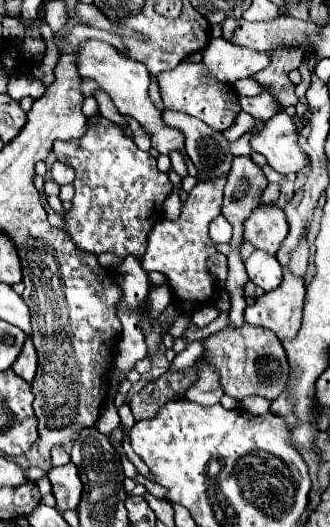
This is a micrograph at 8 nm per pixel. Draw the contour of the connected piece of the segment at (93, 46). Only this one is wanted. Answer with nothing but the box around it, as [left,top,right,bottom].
[75,39,183,153]

